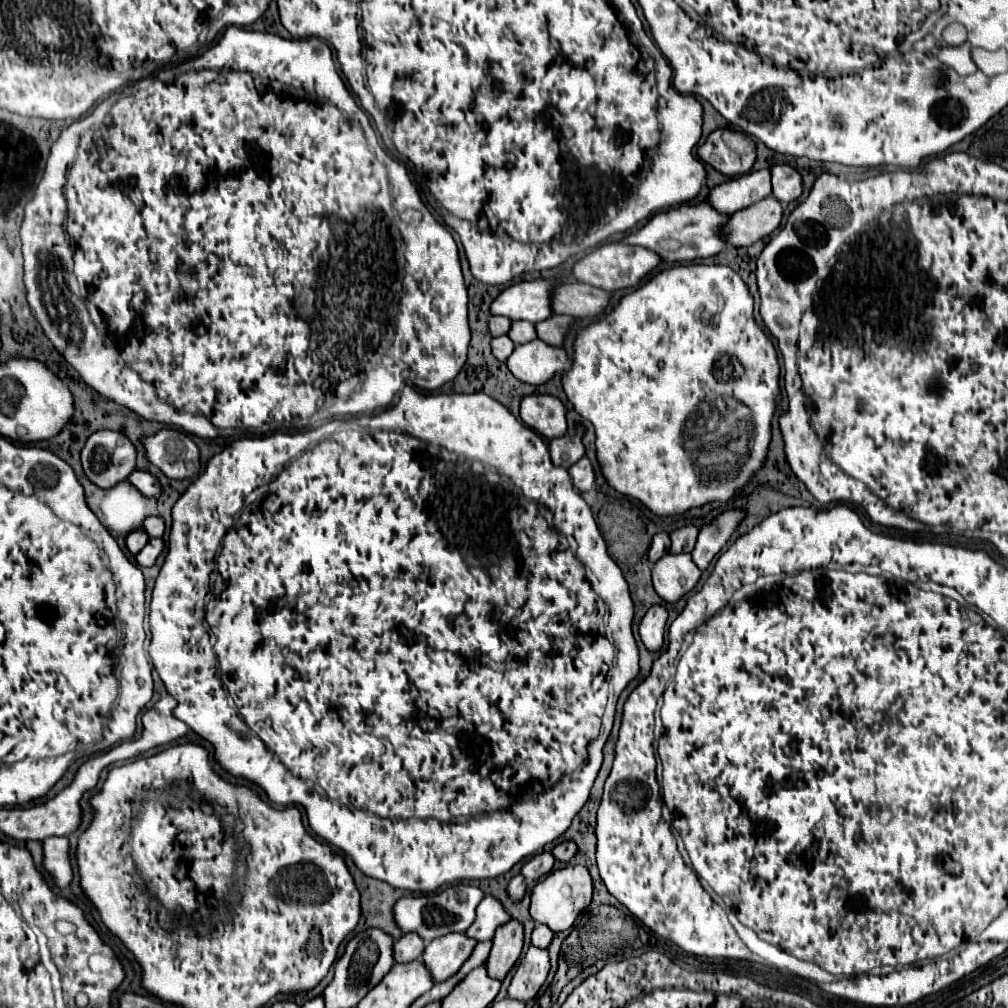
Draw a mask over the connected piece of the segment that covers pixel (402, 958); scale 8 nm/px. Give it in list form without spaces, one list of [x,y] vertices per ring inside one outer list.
[[[405,933],[401,939],[395,941],[393,945],[393,951],[395,951],[395,961],[397,963],[409,963],[409,961],[415,961],[423,955],[423,947],[425,947],[425,941],[419,939],[419,935],[415,933]]]

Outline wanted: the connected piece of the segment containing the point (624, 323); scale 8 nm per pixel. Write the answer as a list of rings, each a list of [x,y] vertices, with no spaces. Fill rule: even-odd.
[[[685,265],[657,273],[643,287],[625,295],[609,315],[577,335],[573,361],[563,373],[563,389],[577,413],[589,419],[595,427],[597,457],[609,485],[623,495],[637,497],[657,515],[673,515],[691,507],[699,507],[703,503],[729,501],[735,491],[741,489],[763,465],[771,441],[771,417],[775,403],[779,401],[779,363],[773,343],[753,319],[753,297],[749,295],[747,285],[739,283],[739,275],[725,265]]]

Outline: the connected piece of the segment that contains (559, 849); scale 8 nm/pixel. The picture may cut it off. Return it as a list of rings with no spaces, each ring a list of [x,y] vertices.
[[[563,841],[563,843],[555,845],[555,849],[553,849],[555,859],[561,863],[569,863],[575,853],[577,853],[577,845],[573,841]]]

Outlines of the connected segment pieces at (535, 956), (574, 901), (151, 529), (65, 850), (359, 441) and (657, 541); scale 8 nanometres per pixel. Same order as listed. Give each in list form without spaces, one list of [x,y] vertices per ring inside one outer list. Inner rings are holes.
[[[529,947],[527,955],[521,959],[513,975],[513,981],[509,985],[509,997],[519,1001],[533,999],[539,993],[541,985],[545,983],[549,969],[551,969],[549,951],[539,947]]]
[[[567,865],[563,869],[551,871],[535,885],[531,893],[531,917],[537,923],[551,927],[553,931],[567,931],[575,923],[575,919],[589,907],[591,893],[593,893],[593,885],[587,867]]]
[[[153,515],[153,517],[147,517],[145,523],[143,523],[145,531],[151,535],[151,537],[163,537],[165,533],[165,519],[159,517],[159,515]]]
[[[47,837],[43,841],[45,849],[45,867],[53,875],[59,889],[65,889],[73,881],[73,865],[69,857],[69,839],[67,837]]]
[[[405,381],[405,383],[403,383],[403,385],[401,385],[401,389],[399,389],[399,391],[397,391],[397,395],[395,395],[395,399],[393,399],[393,401],[392,401],[392,403],[391,403],[391,405],[389,405],[389,407],[385,407],[385,409],[379,409],[379,410],[377,410],[377,411],[374,411],[374,412],[373,412],[373,413],[361,413],[361,415],[335,415],[335,417],[329,417],[329,409],[331,409],[331,403],[325,403],[325,405],[323,405],[323,407],[321,407],[321,409],[319,409],[319,421],[321,421],[321,423],[317,423],[317,417],[315,417],[315,419],[311,419],[311,427],[309,427],[309,429],[306,429],[306,430],[300,430],[300,431],[298,431],[298,432],[282,432],[282,431],[277,431],[277,432],[275,432],[275,433],[273,433],[273,434],[272,434],[272,435],[268,435],[268,436],[264,436],[264,437],[251,437],[251,436],[243,436],[243,437],[240,437],[240,438],[238,438],[238,439],[236,439],[236,440],[234,440],[234,441],[232,441],[232,442],[231,442],[231,443],[230,443],[230,444],[228,444],[228,445],[227,445],[227,446],[226,446],[226,447],[225,447],[225,449],[223,449],[223,451],[221,451],[221,453],[217,453],[217,455],[215,455],[215,457],[211,457],[211,459],[209,459],[209,463],[207,463],[207,467],[205,467],[205,471],[203,471],[203,473],[201,473],[201,475],[199,475],[199,477],[197,477],[197,479],[195,479],[195,481],[193,481],[193,483],[191,483],[191,485],[189,485],[189,487],[187,487],[187,491],[185,491],[185,493],[183,493],[183,495],[181,495],[181,499],[179,499],[179,501],[177,501],[177,503],[175,503],[175,507],[173,507],[173,527],[171,527],[171,535],[169,535],[169,553],[167,553],[167,557],[165,557],[165,563],[163,563],[163,567],[161,567],[161,571],[159,571],[159,577],[157,577],[157,581],[155,581],[155,587],[153,587],[153,601],[151,601],[151,605],[149,605],[149,607],[151,607],[151,613],[149,613],[149,627],[151,627],[151,635],[153,635],[153,637],[151,637],[151,645],[149,645],[149,655],[151,655],[151,661],[153,661],[153,667],[155,667],[155,669],[157,669],[157,673],[159,673],[159,677],[161,677],[161,681],[163,681],[163,683],[165,683],[165,687],[167,687],[167,691],[169,691],[169,695],[171,695],[171,697],[173,697],[173,699],[175,699],[175,701],[177,701],[177,707],[175,707],[175,711],[173,711],[173,715],[175,715],[175,717],[179,717],[179,719],[181,719],[181,721],[183,721],[183,723],[187,723],[187,725],[189,725],[189,727],[191,727],[191,729],[193,729],[193,731],[195,731],[195,733],[197,733],[197,735],[201,735],[201,737],[203,737],[203,739],[207,739],[207,741],[209,741],[209,743],[211,743],[211,745],[213,745],[213,747],[215,747],[215,761],[217,761],[217,763],[219,763],[219,765],[221,765],[221,767],[223,767],[223,769],[225,769],[225,771],[227,771],[227,773],[229,773],[229,775],[233,775],[233,777],[243,777],[243,779],[247,779],[247,781],[249,781],[249,783],[255,783],[255,785],[259,785],[259,787],[261,787],[261,789],[263,789],[263,791],[265,791],[265,795],[267,795],[267,797],[269,797],[269,801],[273,801],[273,803],[277,803],[277,805],[297,805],[297,803],[299,803],[299,805],[303,805],[303,809],[305,809],[305,811],[307,811],[307,819],[309,819],[309,827],[311,827],[311,829],[313,829],[313,831],[315,831],[315,835],[317,835],[317,837],[321,837],[321,839],[323,839],[323,841],[329,841],[329,843],[331,843],[331,845],[333,845],[333,847],[337,847],[337,849],[341,849],[341,851],[343,851],[343,853],[345,853],[345,855],[349,855],[349,857],[351,857],[351,859],[353,859],[353,863],[355,863],[355,867],[357,867],[357,869],[359,869],[359,871],[361,871],[361,873],[365,873],[365,875],[367,875],[367,877],[373,877],[373,879],[379,879],[379,881],[385,881],[385,883],[389,883],[389,885],[391,885],[391,887],[399,887],[399,889],[405,889],[405,891],[421,891],[421,893],[429,893],[429,891],[435,891],[435,889],[439,889],[439,887],[441,887],[441,885],[447,885],[447,883],[453,883],[453,881],[463,881],[463,879],[491,879],[491,877],[497,877],[497,875],[503,875],[503,873],[507,873],[507,871],[509,871],[509,869],[511,869],[511,867],[513,867],[513,865],[515,865],[515,863],[519,863],[519,861],[521,861],[521,859],[523,859],[523,857],[527,857],[527,855],[533,855],[533,853],[535,853],[535,851],[539,851],[539,849],[543,849],[543,847],[545,847],[545,845],[547,845],[547,843],[551,843],[551,841],[555,841],[555,839],[559,839],[559,837],[561,837],[561,835],[563,835],[563,833],[565,833],[565,831],[567,831],[567,829],[569,829],[569,825],[571,825],[571,821],[573,821],[573,817],[575,817],[575,815],[577,815],[577,813],[579,813],[579,811],[581,811],[581,807],[583,807],[583,805],[585,805],[585,801],[587,801],[587,797],[589,797],[589,791],[591,791],[591,787],[593,787],[593,781],[595,781],[595,777],[597,777],[597,773],[599,773],[599,767],[601,767],[601,761],[603,761],[603,745],[605,745],[605,741],[607,741],[607,739],[608,739],[608,737],[609,737],[609,735],[610,735],[610,733],[611,733],[611,730],[612,730],[612,727],[613,727],[613,717],[615,717],[615,705],[617,705],[617,699],[619,699],[619,693],[621,693],[621,691],[623,691],[623,689],[625,689],[625,687],[627,687],[627,685],[628,685],[628,684],[629,684],[629,683],[630,683],[630,682],[631,682],[631,681],[632,681],[632,680],[634,680],[634,679],[635,679],[635,678],[636,678],[636,677],[637,677],[637,676],[638,676],[638,675],[639,675],[639,647],[637,647],[637,641],[635,641],[635,637],[633,637],[633,629],[631,629],[631,623],[633,623],[633,599],[631,599],[631,595],[629,595],[629,585],[627,585],[627,581],[625,581],[625,577],[623,577],[623,571],[621,571],[621,569],[619,569],[619,565],[617,565],[617,563],[615,563],[615,561],[613,561],[613,559],[611,559],[611,555],[609,555],[609,553],[607,553],[607,543],[605,543],[605,539],[603,539],[603,535],[601,535],[601,531],[599,531],[599,527],[597,527],[597,523],[595,523],[595,519],[593,519],[593,513],[591,513],[591,507],[589,507],[589,505],[587,505],[587,503],[585,503],[585,499],[583,499],[583,497],[581,497],[581,493],[579,493],[579,491],[577,491],[577,489],[575,489],[575,487],[573,487],[573,481],[571,481],[571,477],[569,477],[569,473],[567,473],[567,469],[563,469],[563,467],[555,467],[555,465],[553,465],[553,463],[551,463],[551,457],[549,457],[549,449],[547,449],[547,445],[545,445],[545,441],[543,441],[543,439],[541,439],[541,437],[539,437],[539,435],[537,435],[537,433],[535,433],[535,431],[533,431],[533,429],[529,429],[529,427],[527,427],[527,425],[523,425],[523,423],[521,423],[521,421],[517,421],[517,419],[515,419],[515,417],[513,417],[513,415],[511,415],[511,411],[509,411],[509,409],[507,409],[507,407],[503,407],[503,405],[501,405],[501,403],[499,403],[499,401],[495,401],[495,399],[491,399],[491,397],[489,397],[489,395],[485,395],[485,393],[442,393],[442,392],[440,392],[440,391],[439,391],[439,390],[440,390],[440,389],[437,389],[437,390],[434,390],[434,391],[431,391],[431,392],[429,392],[429,391],[426,391],[426,390],[421,390],[421,389],[419,389],[419,388],[418,388],[418,387],[417,387],[417,388],[416,388],[416,387],[414,387],[414,386],[413,386],[413,385],[411,385],[411,384],[409,384],[409,383],[406,383],[406,381]],[[311,439],[319,439],[319,443],[315,443],[315,447],[307,447],[307,445],[309,445],[309,443],[311,443]],[[485,475],[487,475],[487,533],[485,533],[485,527],[483,527],[483,525],[485,525]],[[521,490],[522,490],[522,496],[523,496],[523,497],[524,497],[524,498],[525,498],[525,499],[527,499],[527,500],[529,500],[529,505],[525,505],[525,507],[523,507],[523,505],[521,505],[521,501],[519,501],[519,498],[520,498],[520,497],[521,497]],[[455,497],[457,497],[457,507],[463,507],[463,505],[465,505],[465,507],[471,507],[471,509],[473,509],[473,507],[475,507],[475,515],[459,515],[459,511],[453,511],[453,509],[449,509],[449,507],[455,507],[455,503],[451,503],[451,501],[455,501]],[[537,503],[545,503],[545,505],[547,505],[547,507],[549,507],[549,509],[551,509],[551,513],[553,513],[553,521],[555,521],[555,527],[557,527],[557,529],[559,529],[559,531],[561,531],[561,529],[563,529],[563,533],[573,533],[573,537],[575,537],[575,539],[574,539],[574,538],[573,538],[573,537],[571,537],[571,536],[569,536],[569,537],[567,537],[567,539],[565,539],[565,535],[561,535],[561,533],[559,533],[559,531],[557,531],[557,529],[551,529],[551,527],[549,527],[549,523],[547,523],[547,521],[545,521],[545,517],[543,517],[543,515],[541,515],[541,513],[539,513],[539,507],[537,507]],[[499,541],[507,541],[507,543],[503,543],[503,545],[507,545],[507,547],[509,547],[509,549],[505,549],[505,551],[493,551],[493,547],[499,547]],[[209,581],[211,581],[211,595],[209,595],[209,599],[207,599],[207,615],[205,615],[205,595],[207,595],[207,593],[209,593]]]
[[[657,533],[653,537],[653,543],[651,543],[651,549],[649,549],[649,561],[655,563],[657,559],[661,559],[671,547],[671,539],[669,539],[669,533]]]

